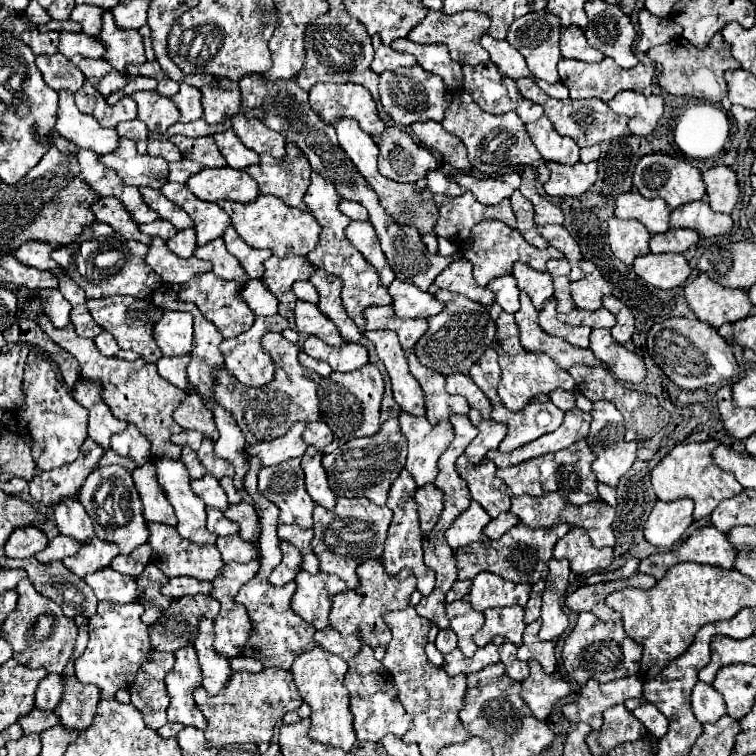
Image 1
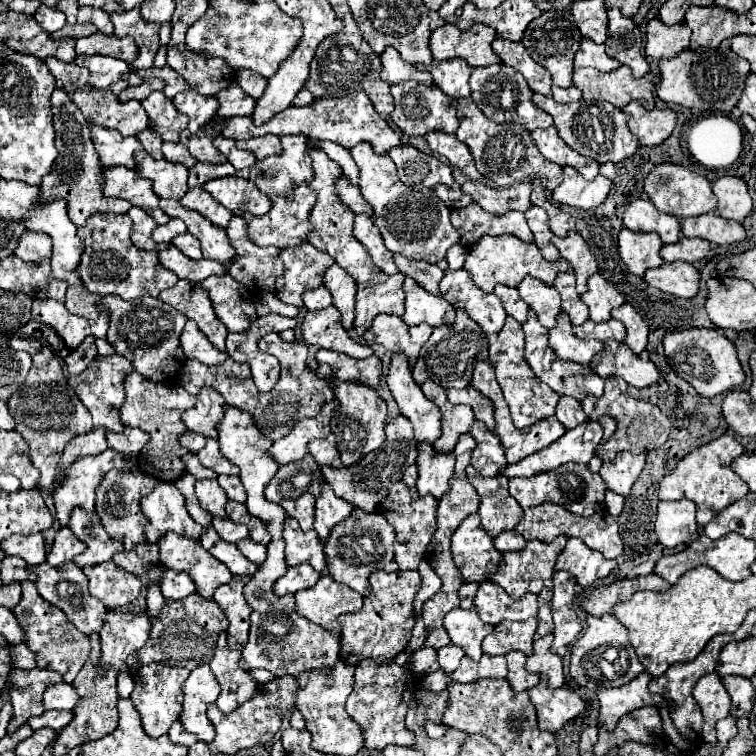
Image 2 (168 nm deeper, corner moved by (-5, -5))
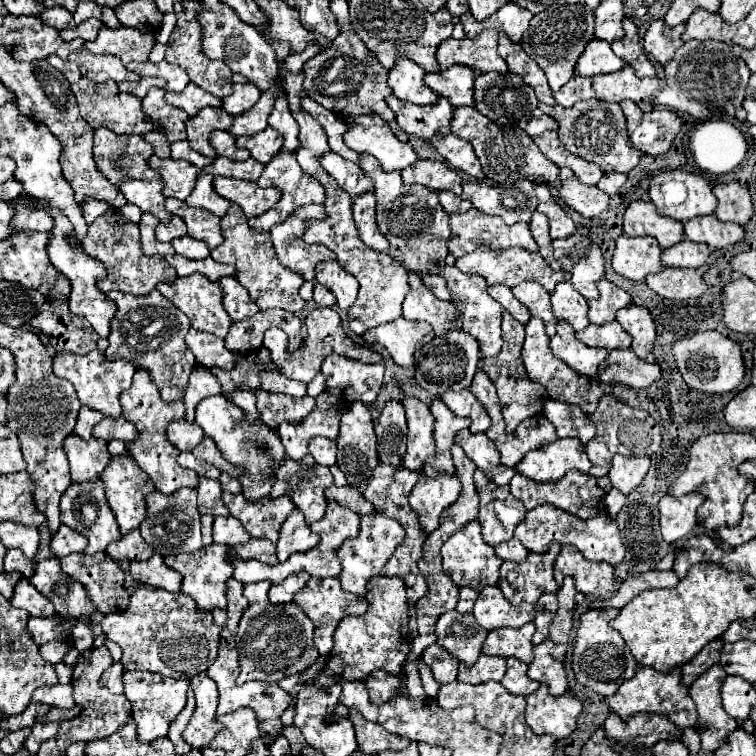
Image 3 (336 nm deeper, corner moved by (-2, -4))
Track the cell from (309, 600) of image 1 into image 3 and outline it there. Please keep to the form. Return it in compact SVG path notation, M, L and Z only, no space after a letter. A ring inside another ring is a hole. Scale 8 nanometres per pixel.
M312 577L308 581L308 585L300 593L296 593L294 603L312 619L312 623L314 623L314 645L320 651L320 655L324 655L324 657L332 649L332 633L338 627L338 623L348 615L364 615L366 609L368 609L366 597L356 597L352 593L346 593L340 587L338 577L326 577L326 579Z

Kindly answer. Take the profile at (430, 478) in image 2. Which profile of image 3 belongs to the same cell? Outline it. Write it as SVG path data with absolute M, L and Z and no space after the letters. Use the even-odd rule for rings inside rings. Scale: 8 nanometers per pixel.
M440 475L438 479L422 477L412 493L410 493L410 507L418 513L422 531L430 535L440 525L440 515L448 509L460 495L460 481L452 475Z

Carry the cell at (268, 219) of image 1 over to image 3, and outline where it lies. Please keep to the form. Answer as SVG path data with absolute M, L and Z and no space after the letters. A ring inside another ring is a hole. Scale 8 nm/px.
M278 151L278 153L274 155L274 159L264 167L264 171L262 171L262 175L260 175L260 179L258 179L258 185L262 185L262 187L274 185L274 187L282 189L282 199L280 199L270 211L266 211L266 213L262 213L262 215L258 215L258 217L248 219L248 225L252 225L252 229L258 229L258 231L270 231L272 225L284 221L284 217L288 217L294 209L298 209L298 207L304 205L304 203L322 203L322 201L326 199L324 187L322 187L314 177L310 177L308 173L304 173L304 171L300 169L294 151Z

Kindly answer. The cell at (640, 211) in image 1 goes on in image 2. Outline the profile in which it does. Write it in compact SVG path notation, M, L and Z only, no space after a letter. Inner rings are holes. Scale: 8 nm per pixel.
M633 200L625 208L623 224L637 232L657 232L665 244L681 238L681 224L673 214L659 212L651 200Z

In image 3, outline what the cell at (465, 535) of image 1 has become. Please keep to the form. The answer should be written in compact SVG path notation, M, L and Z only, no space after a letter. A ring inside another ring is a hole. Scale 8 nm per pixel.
M472 521L464 529L460 529L456 535L452 535L444 545L442 545L442 565L444 573L460 587L472 587L476 591L482 591L488 585L498 585L500 577L500 557L496 557L494 549L488 547L480 535L480 523Z

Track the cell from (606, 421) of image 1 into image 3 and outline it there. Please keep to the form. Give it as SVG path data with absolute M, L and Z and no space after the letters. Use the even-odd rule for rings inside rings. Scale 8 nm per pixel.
M614 455L612 469L610 469L608 477L620 493L628 495L632 489L636 489L642 483L648 469L650 469L650 457L648 455L644 455L644 457Z

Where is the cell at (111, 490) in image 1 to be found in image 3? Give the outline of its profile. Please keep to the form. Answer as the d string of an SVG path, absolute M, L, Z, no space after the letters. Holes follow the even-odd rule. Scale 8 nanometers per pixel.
M112 457L108 469L102 473L108 503L120 525L120 533L136 529L146 517L146 495L154 491L152 479L144 473L132 457Z

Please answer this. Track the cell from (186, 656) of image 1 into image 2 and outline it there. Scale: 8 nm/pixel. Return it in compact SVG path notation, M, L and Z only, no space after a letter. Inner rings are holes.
M199 664L191 670L189 678L183 684L183 712L179 716L185 730L193 732L199 740L211 742L215 730L207 718L207 706L215 702L219 694L219 684L209 670L209 664Z

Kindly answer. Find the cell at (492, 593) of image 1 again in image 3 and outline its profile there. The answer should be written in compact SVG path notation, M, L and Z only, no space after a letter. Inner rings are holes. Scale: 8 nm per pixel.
M484 587L474 603L474 617L476 621L486 629L498 629L498 627L522 627L524 623L534 621L534 607L524 605L510 605L498 587Z

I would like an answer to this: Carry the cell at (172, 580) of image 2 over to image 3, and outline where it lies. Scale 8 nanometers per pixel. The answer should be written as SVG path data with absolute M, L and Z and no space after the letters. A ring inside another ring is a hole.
M152 553L146 561L130 561L130 575L140 585L150 585L164 591L180 591L182 577L180 573L166 567L164 557Z

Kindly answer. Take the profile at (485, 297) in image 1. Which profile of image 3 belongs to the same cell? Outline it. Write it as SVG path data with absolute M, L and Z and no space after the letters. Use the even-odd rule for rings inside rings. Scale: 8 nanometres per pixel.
M444 267L444 273L442 277L446 279L448 283L448 289L452 291L452 301L454 305L458 307L458 311L462 313L462 321L464 321L464 331L468 335L472 335L478 345L480 345L480 357L482 359L488 359L488 357L496 357L502 349L502 337L500 337L500 319L502 319L502 307L498 305L498 301L494 301L490 295L488 295L488 285L484 281L484 277L480 275L468 275L468 273L462 273L460 269L456 267Z

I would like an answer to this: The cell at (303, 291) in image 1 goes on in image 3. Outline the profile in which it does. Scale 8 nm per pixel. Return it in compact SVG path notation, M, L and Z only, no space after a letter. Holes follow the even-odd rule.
M316 283L314 285L314 301L320 305L320 307L334 307L336 305L336 297L332 295L332 291L328 291L324 285Z

